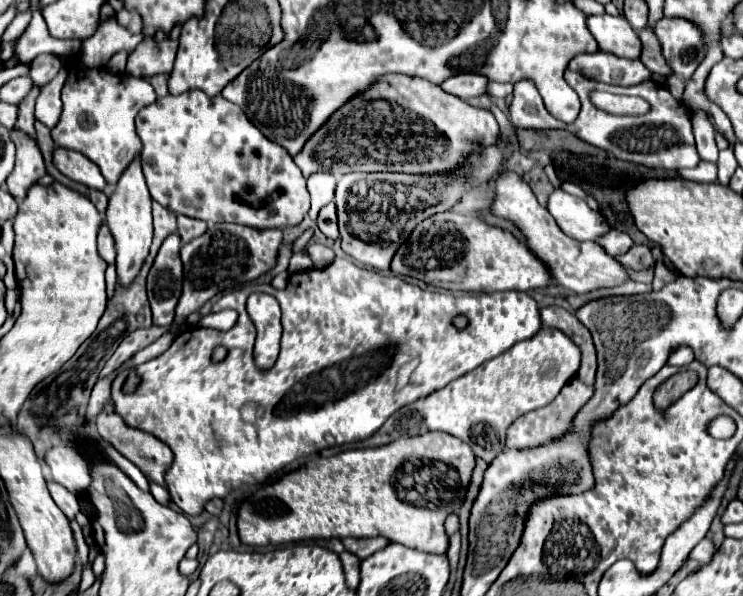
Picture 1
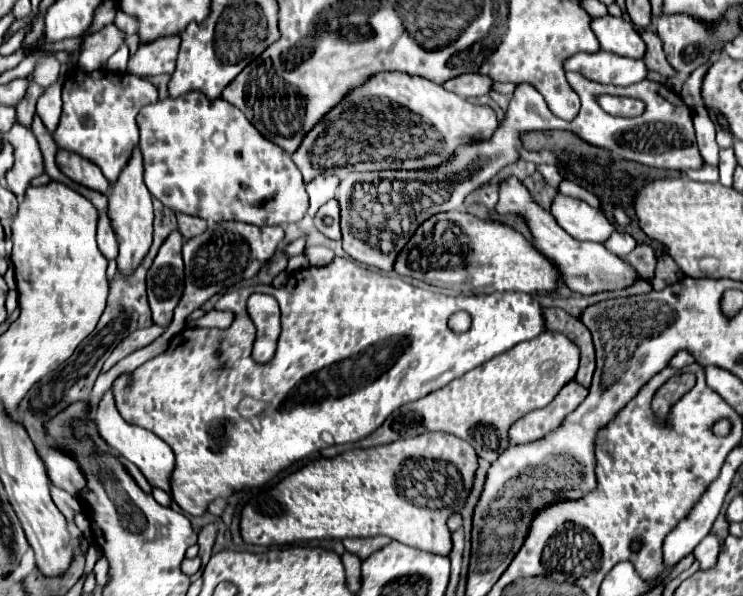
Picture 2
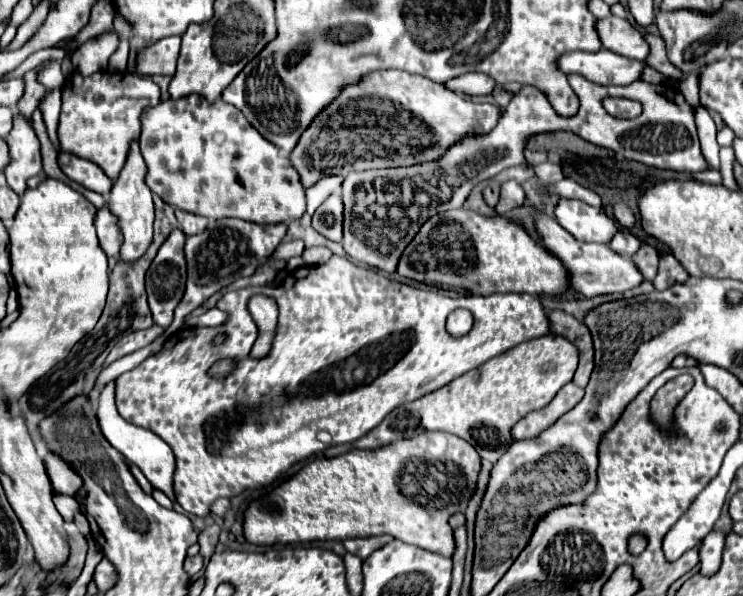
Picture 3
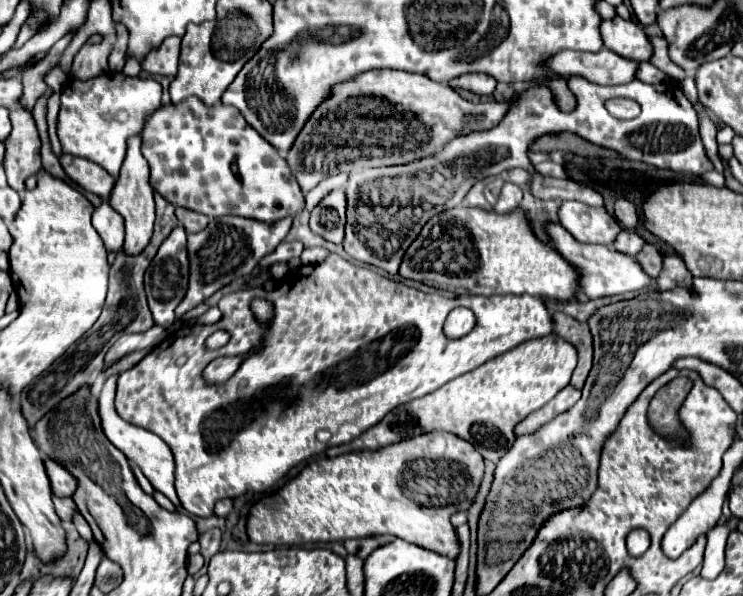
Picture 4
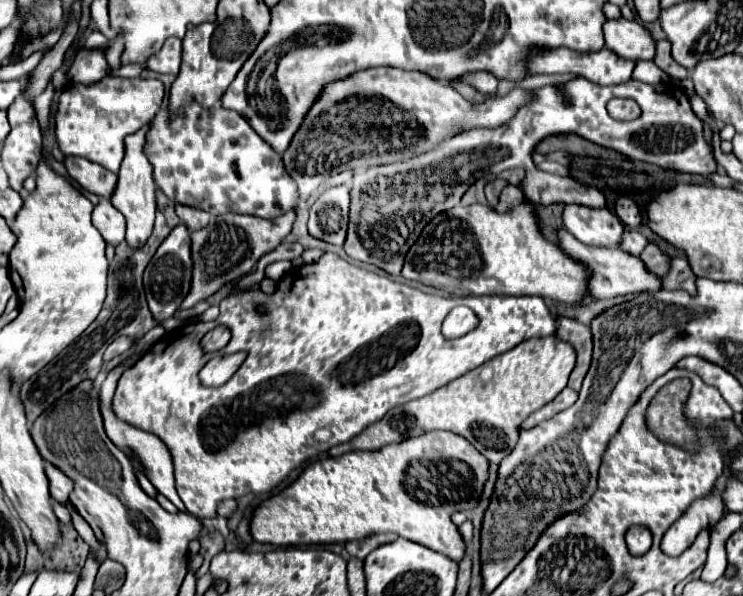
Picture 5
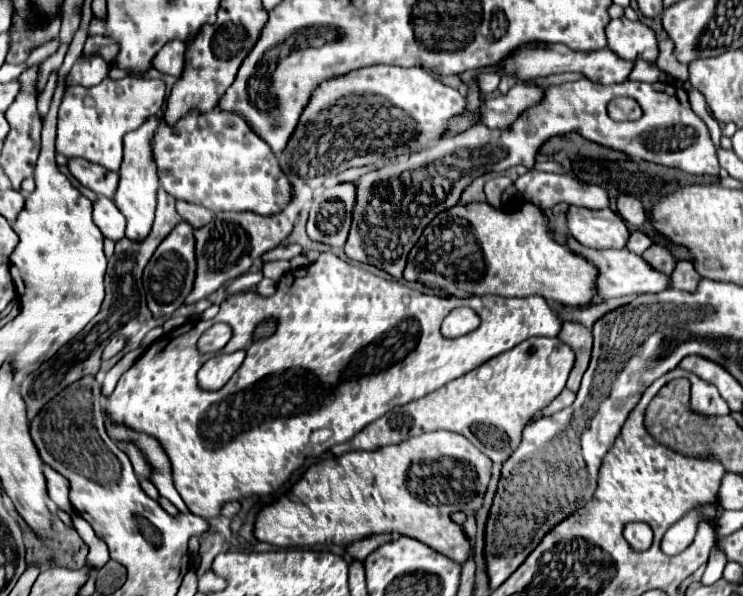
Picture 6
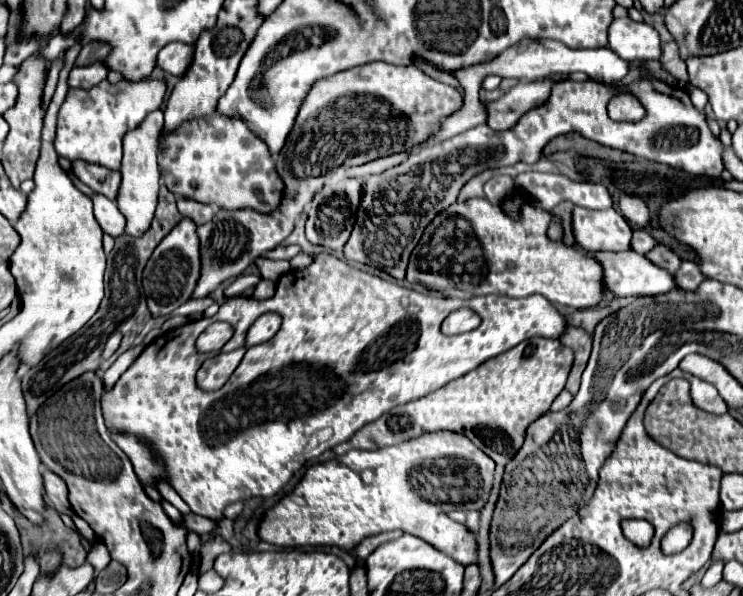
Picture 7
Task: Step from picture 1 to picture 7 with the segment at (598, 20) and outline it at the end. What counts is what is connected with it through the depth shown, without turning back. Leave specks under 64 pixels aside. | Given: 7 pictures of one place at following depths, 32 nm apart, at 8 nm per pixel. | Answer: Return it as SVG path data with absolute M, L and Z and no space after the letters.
M620 18L620 20L612 20L608 28L608 48L628 62L658 60L660 36L652 26L644 22Z

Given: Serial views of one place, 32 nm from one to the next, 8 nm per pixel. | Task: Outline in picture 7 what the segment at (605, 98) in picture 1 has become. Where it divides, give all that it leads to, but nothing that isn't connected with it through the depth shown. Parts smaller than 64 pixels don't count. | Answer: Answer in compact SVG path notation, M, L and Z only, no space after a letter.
M620 94L610 100L608 116L612 120L640 120L644 116L644 108L638 98L630 94Z

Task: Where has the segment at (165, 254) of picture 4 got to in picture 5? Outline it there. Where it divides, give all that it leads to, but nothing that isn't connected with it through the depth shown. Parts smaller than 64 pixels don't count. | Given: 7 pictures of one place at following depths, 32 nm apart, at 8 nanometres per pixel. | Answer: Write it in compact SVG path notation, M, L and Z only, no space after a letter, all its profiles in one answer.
M178 224L170 236L160 244L156 250L156 256L148 264L144 272L144 290L146 290L146 299L148 307L154 320L158 324L164 324L170 320L184 300L184 296L190 290L190 278L192 278L192 258L190 258L190 234L184 224Z

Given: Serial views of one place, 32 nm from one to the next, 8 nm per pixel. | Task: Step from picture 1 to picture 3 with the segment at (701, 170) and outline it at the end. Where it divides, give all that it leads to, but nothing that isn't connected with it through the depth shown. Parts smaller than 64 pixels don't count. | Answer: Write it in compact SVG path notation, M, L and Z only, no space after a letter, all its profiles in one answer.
M706 168L704 172L694 172L690 174L692 180L698 180L698 182L708 182L708 184L720 184L720 172L714 170L714 168Z

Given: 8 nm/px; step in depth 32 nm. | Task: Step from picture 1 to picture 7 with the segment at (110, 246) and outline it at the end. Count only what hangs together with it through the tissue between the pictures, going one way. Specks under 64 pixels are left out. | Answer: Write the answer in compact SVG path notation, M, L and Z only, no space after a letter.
M94 196L92 200L94 200L94 218L100 224L102 232L110 234L112 238L122 236L126 220L120 214L120 210L116 208L116 204L112 200L108 200L106 196Z

